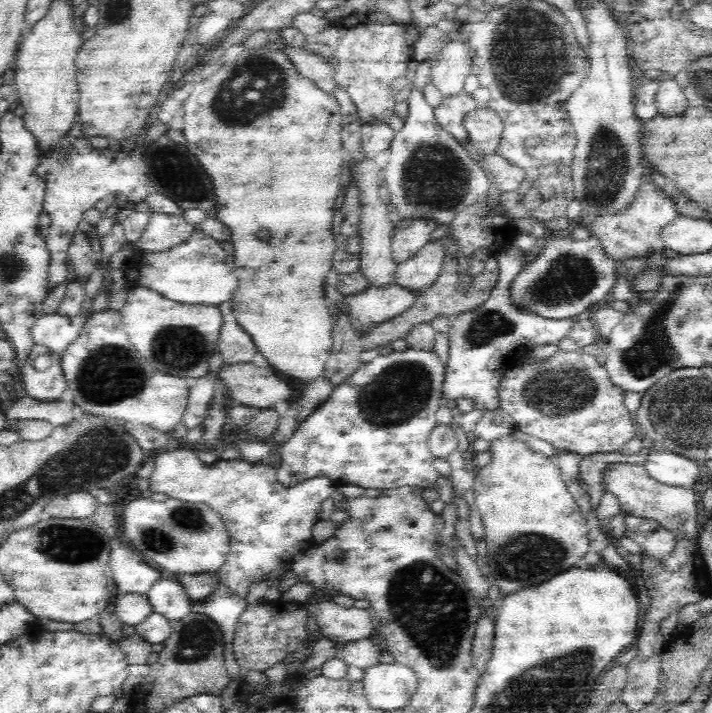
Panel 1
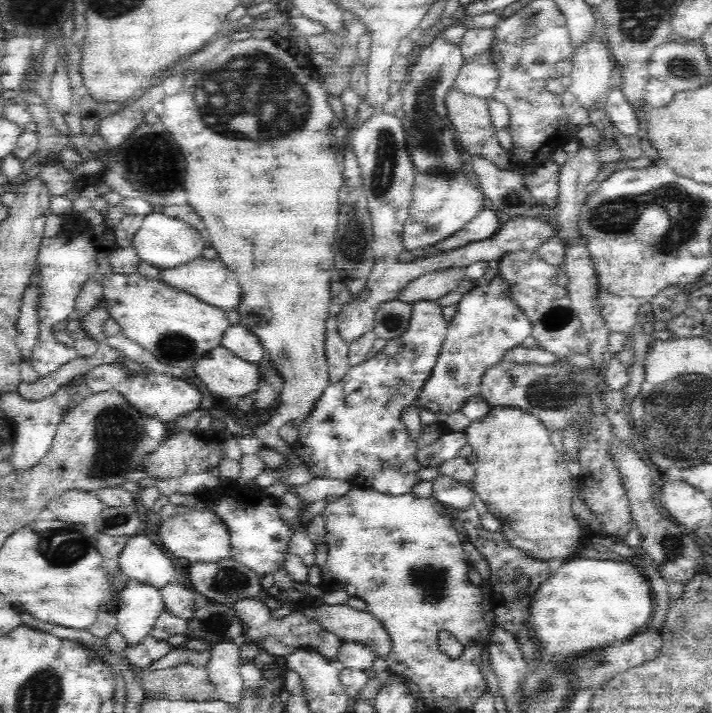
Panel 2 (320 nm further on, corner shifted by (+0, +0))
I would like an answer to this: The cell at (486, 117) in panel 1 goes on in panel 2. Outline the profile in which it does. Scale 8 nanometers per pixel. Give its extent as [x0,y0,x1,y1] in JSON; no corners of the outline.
[445,88,512,169]

